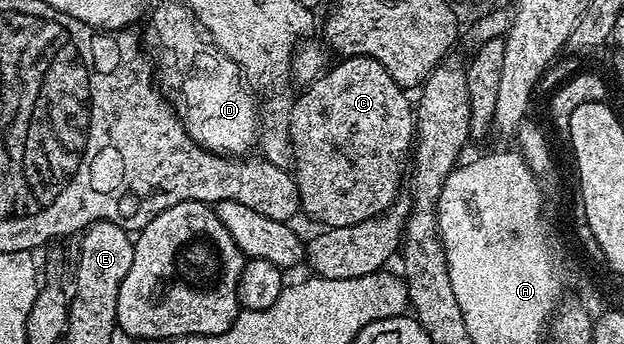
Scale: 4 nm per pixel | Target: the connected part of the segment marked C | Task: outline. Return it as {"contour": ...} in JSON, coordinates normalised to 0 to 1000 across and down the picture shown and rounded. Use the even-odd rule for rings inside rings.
{"contour":[[[550,166],[540,183],[543,189],[530,186],[518,209],[516,221],[505,235],[495,238],[486,256],[490,262],[484,273],[476,273],[471,282],[471,308],[465,326],[465,401],[471,419],[468,512],[473,535],[478,538],[478,564],[484,593],[482,616],[486,622],[492,619],[500,640],[511,642],[511,657],[524,666],[574,654],[591,631],[607,631],[622,599],[639,581],[638,500],[644,491],[644,465],[649,456],[652,465],[667,395],[667,317],[660,302],[659,285],[657,294],[651,285],[652,262],[646,250],[638,247],[635,230],[628,230],[628,218],[622,218],[622,206],[615,206],[615,195],[609,183],[603,183],[603,172],[595,166]]]}

